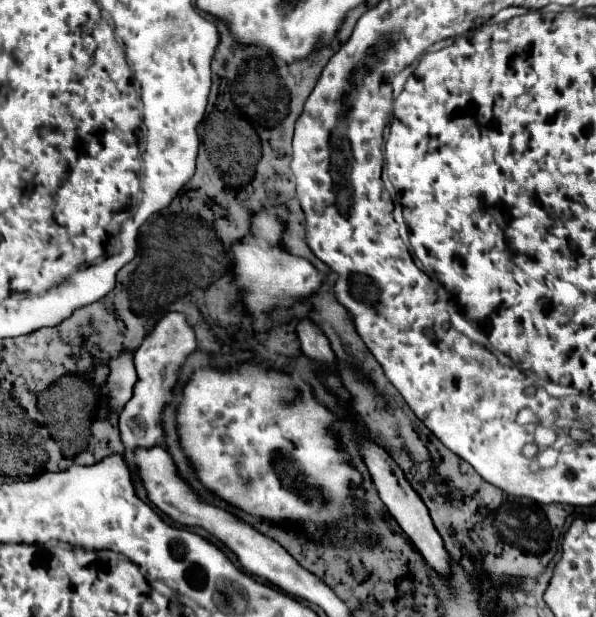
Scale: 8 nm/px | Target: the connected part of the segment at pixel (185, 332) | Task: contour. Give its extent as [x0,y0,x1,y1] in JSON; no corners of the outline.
[119,312,195,450]

